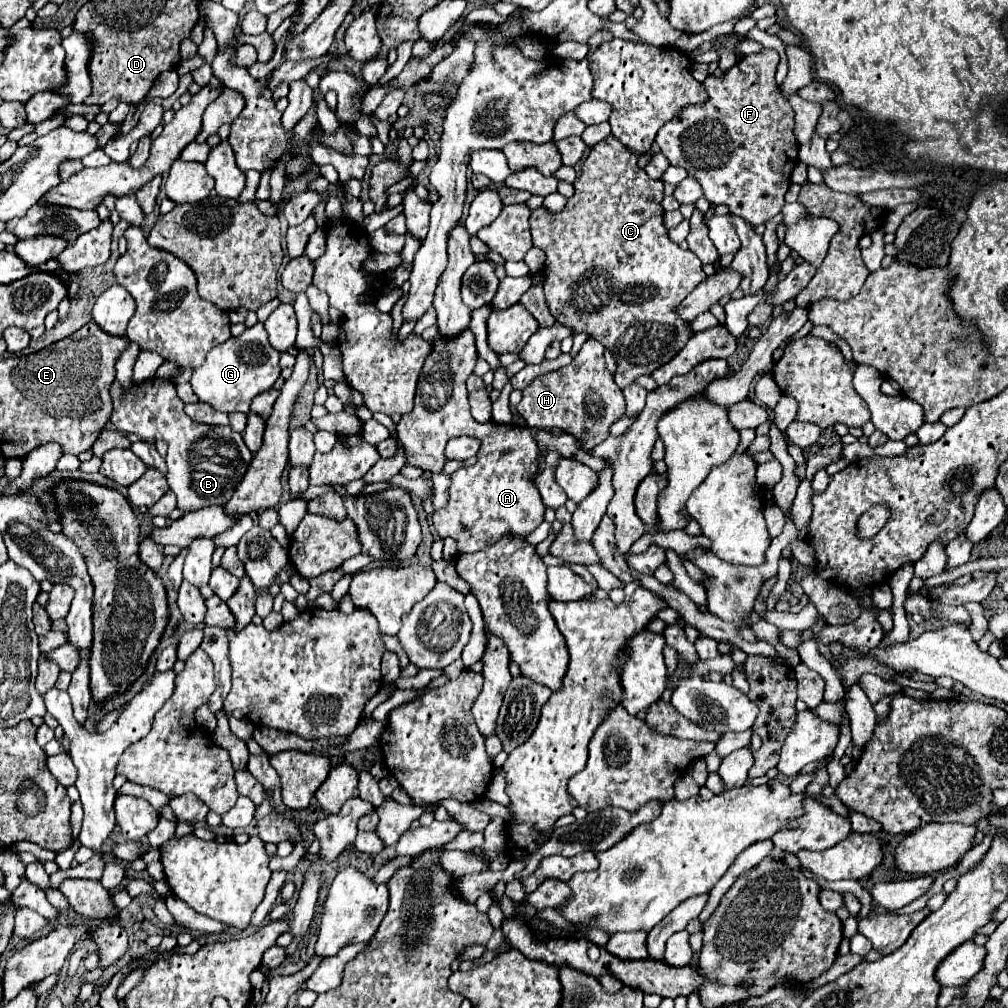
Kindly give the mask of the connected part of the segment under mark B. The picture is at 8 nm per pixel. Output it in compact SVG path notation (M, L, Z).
M150 379L134 383L128 391L122 391L118 383L110 389L114 411L110 423L122 433L136 433L144 441L168 443L168 485L178 497L178 509L190 513L210 505L224 505L236 491L236 485L244 479L252 453L244 445L242 435L230 425L204 425L192 421L184 413L184 403L176 395L176 385L164 379Z

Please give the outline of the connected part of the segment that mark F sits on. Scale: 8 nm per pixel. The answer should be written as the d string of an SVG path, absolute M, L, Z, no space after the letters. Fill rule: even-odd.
M764 49L756 55L746 55L722 77L708 75L704 81L708 101L704 105L688 105L672 121L668 121L656 135L656 143L662 155L674 167L688 169L690 177L700 181L704 197L710 203L728 205L732 215L744 217L750 225L764 225L768 219L780 213L784 195L790 187L790 173L798 163L798 141L794 137L794 111L782 97L774 73L778 65L778 53Z

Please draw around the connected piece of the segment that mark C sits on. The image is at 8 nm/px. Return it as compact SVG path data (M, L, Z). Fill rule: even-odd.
M608 135L592 145L590 155L582 165L580 181L574 181L576 193L568 199L566 207L560 213L550 213L548 209L538 207L530 215L534 245L546 253L542 275L550 313L574 333L586 333L612 351L617 361L614 381L621 389L640 375L650 375L684 347L690 329L678 319L674 309L706 279L700 259L692 251L682 251L668 237L668 229L662 223L664 209L660 205L664 185L650 179L646 171L638 167L638 159L636 153L624 149L620 141Z

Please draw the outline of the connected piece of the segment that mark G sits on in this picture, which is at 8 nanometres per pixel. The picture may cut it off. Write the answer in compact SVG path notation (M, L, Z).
M256 323L254 327L248 327L240 337L232 337L230 341L224 341L222 345L216 345L206 361L192 373L190 385L200 401L210 403L214 409L232 413L242 411L248 413L250 401L258 395L268 391L276 379L280 377L280 351L272 349L272 345L266 339L266 331L262 323Z

